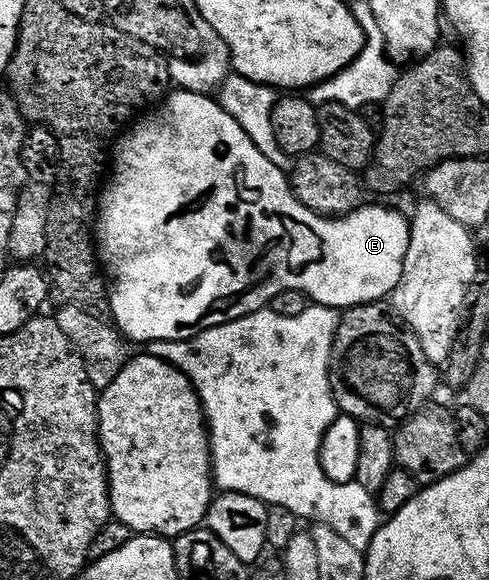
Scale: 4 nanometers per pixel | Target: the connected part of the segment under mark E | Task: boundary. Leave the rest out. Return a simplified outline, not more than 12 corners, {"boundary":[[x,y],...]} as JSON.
{"boundary":[[212,96],[120,134],[99,205],[130,342],[401,281],[411,221],[321,217]]}

